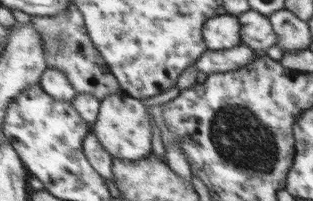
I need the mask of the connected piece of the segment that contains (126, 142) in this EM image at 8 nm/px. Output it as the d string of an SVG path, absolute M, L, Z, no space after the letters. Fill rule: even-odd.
M115 93L102 100L100 116L93 132L115 158L141 161L153 153L153 125L147 106L129 93Z

